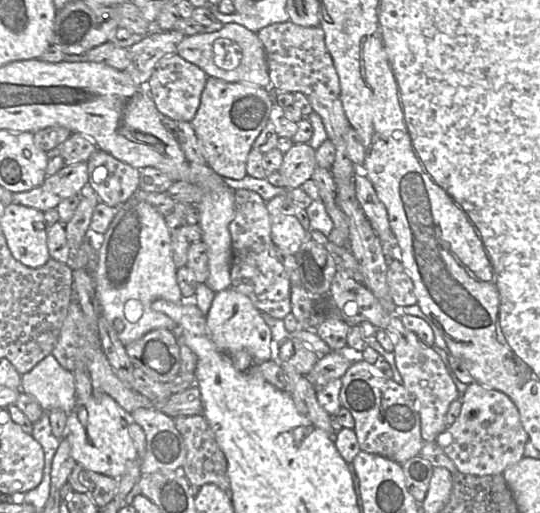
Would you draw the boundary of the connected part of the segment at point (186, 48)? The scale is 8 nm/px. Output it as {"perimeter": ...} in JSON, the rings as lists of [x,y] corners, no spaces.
{"perimeter":[[[227,23],[222,29],[212,33],[185,36],[179,43],[176,54],[201,68],[208,77],[270,87],[264,46],[255,32],[240,24]]]}

